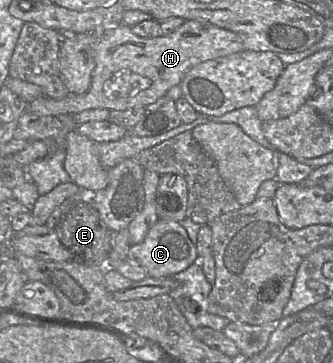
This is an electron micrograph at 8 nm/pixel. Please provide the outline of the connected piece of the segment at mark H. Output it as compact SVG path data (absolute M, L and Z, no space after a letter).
M186 20L172 33L156 38L137 36L124 23L95 35L95 69L90 89L85 94L69 94L60 100L39 97L28 104L27 111L59 117L88 109L122 111L146 107L165 96L170 88L179 85L186 73L196 65L244 50L243 41L237 33L198 20Z

